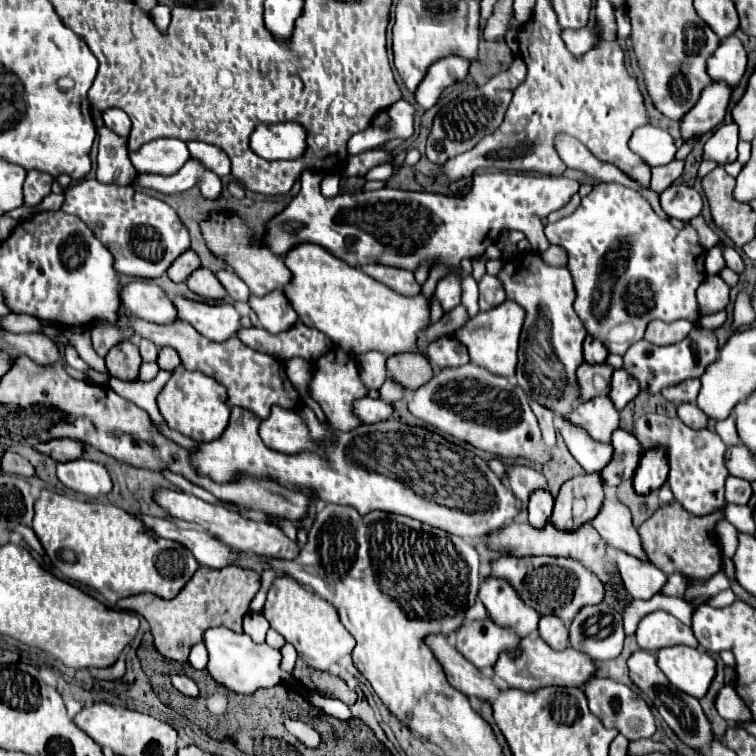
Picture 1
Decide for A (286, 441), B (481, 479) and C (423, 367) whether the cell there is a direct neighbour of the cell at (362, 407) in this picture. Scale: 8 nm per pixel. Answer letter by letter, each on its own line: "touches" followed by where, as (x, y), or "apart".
A: apart
B: touches (377, 421)
C: apart

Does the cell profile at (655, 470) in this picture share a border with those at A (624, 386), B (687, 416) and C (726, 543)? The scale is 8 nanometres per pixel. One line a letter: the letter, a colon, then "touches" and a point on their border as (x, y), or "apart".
A: apart
B: apart
C: apart

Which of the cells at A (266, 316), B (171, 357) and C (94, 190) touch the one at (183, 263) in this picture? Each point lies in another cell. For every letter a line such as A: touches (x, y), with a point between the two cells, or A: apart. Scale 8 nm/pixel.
A: apart
B: apart
C: touches (175, 259)

